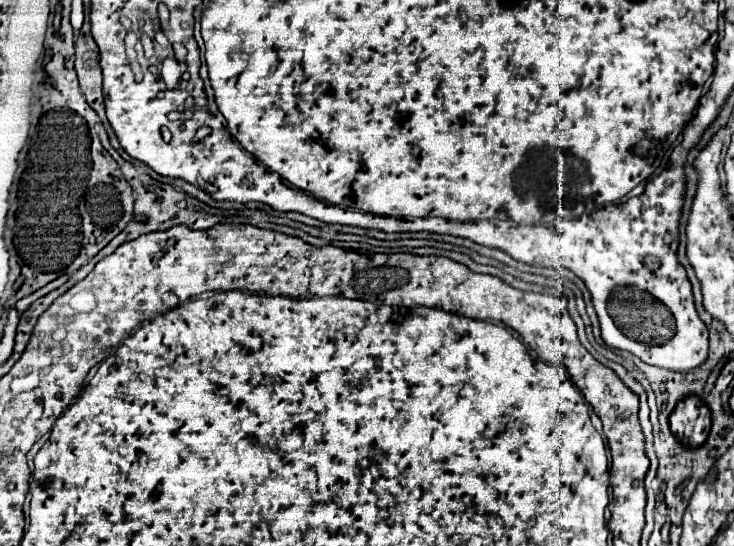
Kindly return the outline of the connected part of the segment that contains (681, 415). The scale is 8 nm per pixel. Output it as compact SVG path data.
M686 395L670 415L670 429L684 447L700 447L710 433L710 409L698 395Z

